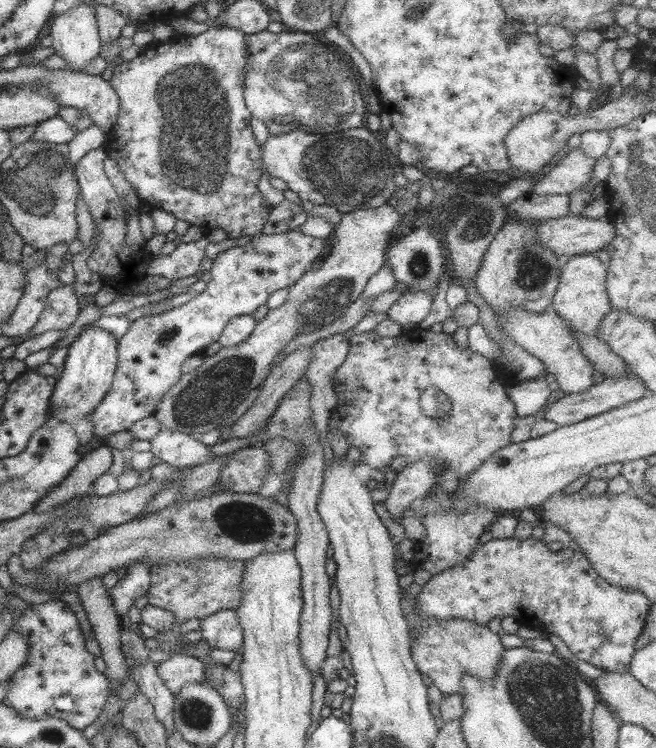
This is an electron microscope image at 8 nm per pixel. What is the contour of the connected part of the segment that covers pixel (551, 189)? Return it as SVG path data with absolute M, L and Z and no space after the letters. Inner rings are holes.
M580 148L572 149L563 159L554 167L548 171L547 176L541 175L539 179L536 180L536 184L532 189L536 194L540 196L546 194L567 194L570 195L575 191L581 190L584 184L588 184L593 176L593 167L597 159L588 158Z

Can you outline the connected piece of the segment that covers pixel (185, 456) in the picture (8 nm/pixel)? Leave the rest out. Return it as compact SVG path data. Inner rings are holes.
M166 427L160 429L150 444L150 452L162 462L169 464L173 470L208 463L222 457L214 456L210 447L202 441Z

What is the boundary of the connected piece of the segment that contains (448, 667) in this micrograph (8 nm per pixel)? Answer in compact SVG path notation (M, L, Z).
M416 597L412 601L412 611L418 619L420 626L415 632L410 630L410 641L412 641L412 659L418 667L418 671L427 674L434 686L437 686L442 694L464 694L460 688L462 674L478 676L480 680L492 680L496 676L496 668L500 664L500 656L506 649L502 645L501 635L494 634L487 625L476 624L466 620L434 620L428 616L422 616L422 612L416 610Z

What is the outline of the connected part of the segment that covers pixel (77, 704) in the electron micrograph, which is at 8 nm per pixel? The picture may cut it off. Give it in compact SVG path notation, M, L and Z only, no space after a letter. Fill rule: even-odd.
M62 600L29 604L13 625L12 631L28 638L28 659L14 673L12 685L8 687L1 703L16 710L22 718L58 718L71 728L83 732L100 716L111 689L106 675L94 666L95 656L86 648L76 613ZM60 698L72 698L73 708L58 710L56 702Z

